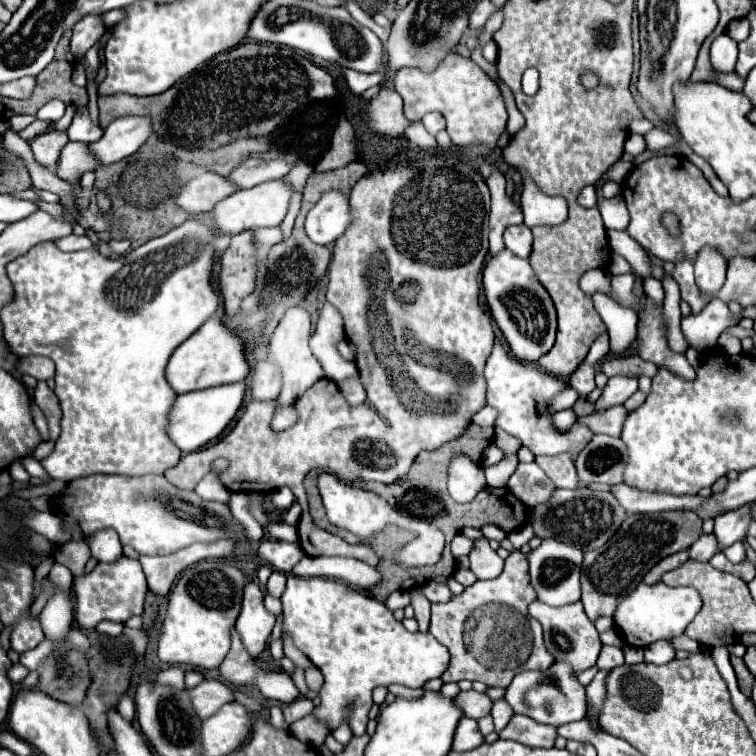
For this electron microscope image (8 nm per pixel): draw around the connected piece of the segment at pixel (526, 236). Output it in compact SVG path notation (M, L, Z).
M513 225L513 227L507 227L505 229L503 241L505 241L505 247L511 253L515 253L517 257L527 259L529 253L531 253L533 235L531 235L531 229L527 225Z

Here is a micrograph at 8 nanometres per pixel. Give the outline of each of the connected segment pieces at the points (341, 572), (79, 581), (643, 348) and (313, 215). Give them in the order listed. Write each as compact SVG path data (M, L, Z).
M303 557L291 573L299 577L329 577L363 591L381 583L375 567L349 557Z
M121 557L119 561L107 565L99 563L91 573L73 579L75 595L75 621L81 629L95 629L101 621L127 621L133 615L143 615L147 581L137 559Z
M645 299L645 311L639 319L641 319L639 337L637 337L639 357L645 359L645 361L655 363L657 367L669 369L673 375L679 375L687 381L693 381L697 377L697 373L687 363L685 355L673 353L667 347L665 333L663 333L663 323L661 323L661 309L653 307L653 303L649 299Z
M325 193L321 201L307 213L305 231L317 245L331 245L347 229L349 201L341 193Z

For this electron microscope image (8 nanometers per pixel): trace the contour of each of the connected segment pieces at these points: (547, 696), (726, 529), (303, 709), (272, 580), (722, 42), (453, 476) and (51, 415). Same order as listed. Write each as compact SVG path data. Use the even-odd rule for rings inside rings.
M555 661L547 671L521 671L515 675L503 697L515 713L527 715L537 723L565 725L585 717L585 687L575 679L573 667L565 661Z
M739 507L733 513L723 513L723 515L715 517L713 535L717 539L717 551L721 553L723 549L733 545L735 541L745 539L749 521L751 521L751 515L749 515L747 507Z
M295 699L293 703L289 703L285 709L283 709L283 717L285 717L285 723L291 725L293 721L309 715L313 711L313 701L311 699Z
M273 571L271 573L271 577L269 577L269 581L267 581L267 593L269 595L273 595L273 597L281 597L283 595L283 591L285 591L285 575L283 573L279 573L279 571Z
M719 35L711 45L711 65L719 73L731 73L737 63L737 43L727 35Z
M455 457L449 467L449 493L455 501L467 503L487 487L483 469L467 457Z
M39 383L33 393L33 402L43 411L47 425L49 425L49 441L55 441L61 433L61 407L55 397L54 392L49 388L47 383ZM43 385L43 387L41 387Z

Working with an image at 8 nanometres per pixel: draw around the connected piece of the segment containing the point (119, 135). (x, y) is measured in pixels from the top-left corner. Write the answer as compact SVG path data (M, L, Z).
M119 117L109 123L103 137L89 145L99 167L117 163L133 155L151 135L151 121L147 117Z

